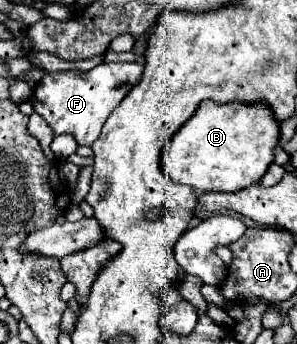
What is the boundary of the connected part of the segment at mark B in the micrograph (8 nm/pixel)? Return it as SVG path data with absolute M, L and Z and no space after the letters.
M211 100L201 102L191 120L187 120L177 134L169 140L167 152L161 154L161 170L175 184L187 184L199 192L237 192L261 180L273 162L273 146L279 142L279 122L271 118L267 104L215 104Z

